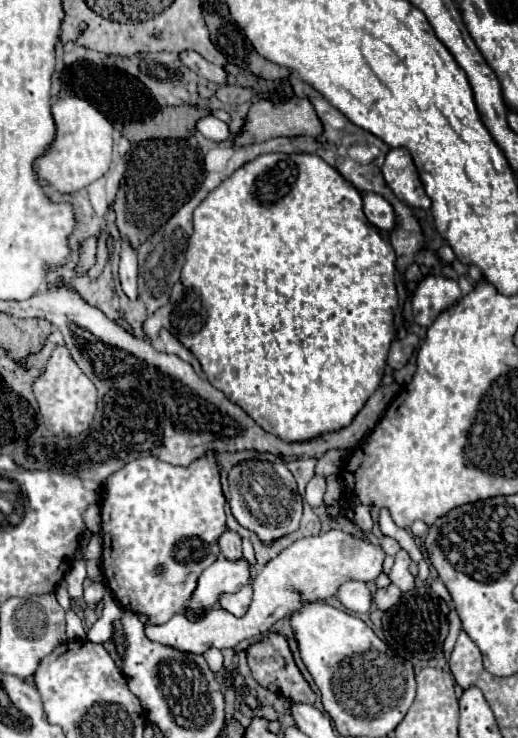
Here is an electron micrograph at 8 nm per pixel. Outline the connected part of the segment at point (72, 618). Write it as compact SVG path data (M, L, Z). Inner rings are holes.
M72 608L66 610L66 624L68 624L68 628L66 628L68 640L84 640L84 638L86 638L84 624L82 624L82 620L76 616L76 612L72 612Z

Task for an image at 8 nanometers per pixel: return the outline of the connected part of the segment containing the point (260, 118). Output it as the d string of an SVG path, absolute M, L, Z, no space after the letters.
M294 96L294 98L280 102L280 104L258 100L250 106L244 132L240 136L236 136L234 144L246 146L246 144L264 142L264 140L278 138L278 136L312 136L312 138L318 138L320 134L322 134L322 122L320 122L320 118L318 118L318 114L316 114L316 110L308 98Z

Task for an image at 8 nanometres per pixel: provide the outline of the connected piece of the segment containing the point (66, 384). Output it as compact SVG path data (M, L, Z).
M58 346L54 350L46 372L34 382L34 394L40 404L44 424L52 434L78 436L92 424L96 412L96 386L76 366L66 346Z

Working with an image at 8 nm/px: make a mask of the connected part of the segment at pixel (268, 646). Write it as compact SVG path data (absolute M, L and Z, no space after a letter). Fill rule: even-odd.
M270 634L266 640L262 642L256 642L252 644L248 650L248 666L254 674L254 678L270 688L270 690L278 690L282 696L294 700L294 702L304 702L304 704L314 704L316 700L316 694L312 692L312 688L308 686L308 682L304 680L304 676L300 674L300 670L296 668L294 664L294 658L292 658L292 652L288 648L288 642L284 636L280 634Z

